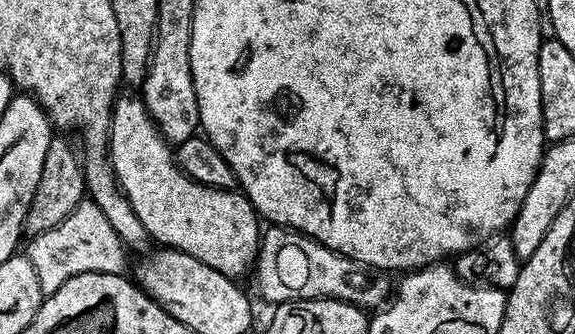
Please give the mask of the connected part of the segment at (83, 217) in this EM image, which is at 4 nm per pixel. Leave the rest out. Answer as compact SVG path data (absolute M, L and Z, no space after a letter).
M83 200L67 218L56 224L56 228L35 234L29 241L30 247L24 250L24 254L30 259L32 268L36 268L36 280L40 280L43 295L56 292L64 280L72 280L72 276L84 272L122 274L125 271L127 247L116 228L108 224L108 216L89 200Z

